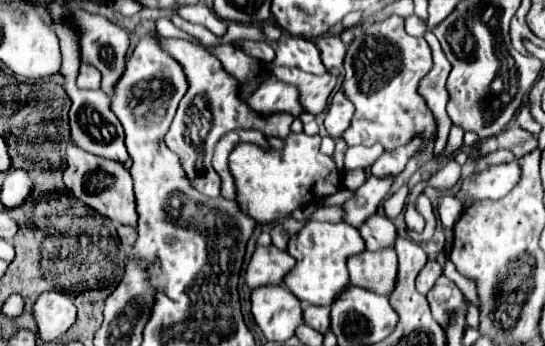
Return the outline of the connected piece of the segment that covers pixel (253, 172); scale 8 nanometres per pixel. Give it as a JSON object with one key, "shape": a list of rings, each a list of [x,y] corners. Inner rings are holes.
{"shape":[[[290,133],[284,137],[280,149],[238,143],[230,153],[228,165],[236,185],[236,203],[240,211],[252,217],[258,225],[288,217],[294,209],[312,201],[312,197],[324,199],[344,189],[338,181],[334,159],[320,151],[318,135],[308,137],[306,133]]]}

